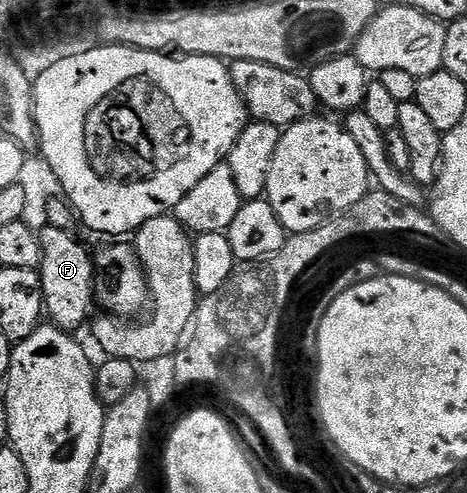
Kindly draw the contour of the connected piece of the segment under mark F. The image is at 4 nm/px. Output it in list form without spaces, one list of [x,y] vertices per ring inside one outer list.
[[[44,225],[39,228],[40,258],[39,272],[44,294],[44,310],[51,326],[60,327],[66,332],[79,332],[84,322],[87,324],[88,310],[94,307],[94,288],[98,282],[98,272],[94,262],[93,252],[87,251],[72,231],[63,231]]]

